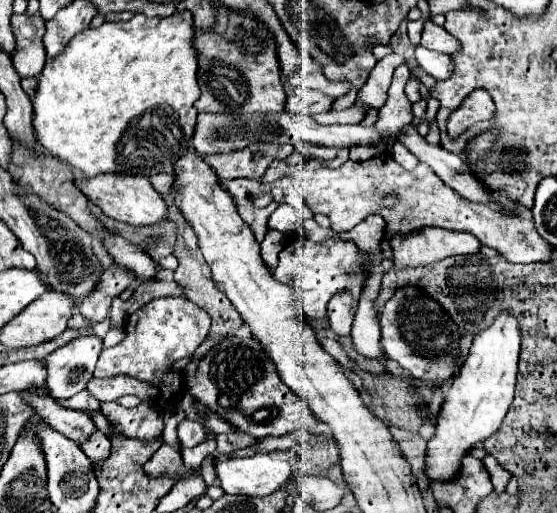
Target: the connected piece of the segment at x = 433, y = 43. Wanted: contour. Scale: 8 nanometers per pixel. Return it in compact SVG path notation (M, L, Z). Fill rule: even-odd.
M426 21L422 31L422 47L438 51L438 53L454 55L456 51L460 51L460 41L452 37L444 27L438 27L432 21Z

